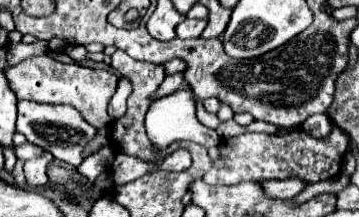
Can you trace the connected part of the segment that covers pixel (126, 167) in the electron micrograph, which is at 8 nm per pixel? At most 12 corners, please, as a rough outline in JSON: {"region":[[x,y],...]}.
{"region":[[115,154],[111,164],[115,184],[127,184],[147,174],[147,162]]}

